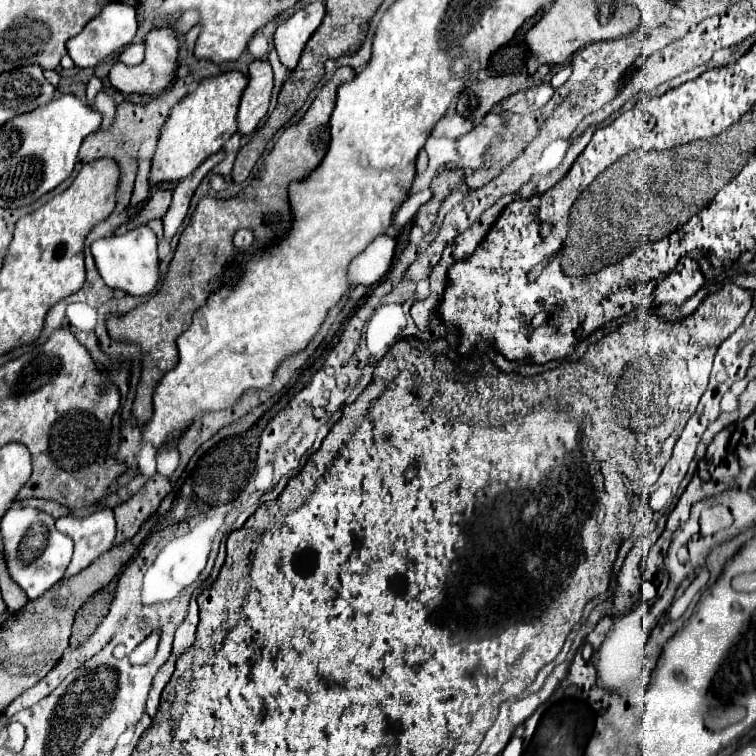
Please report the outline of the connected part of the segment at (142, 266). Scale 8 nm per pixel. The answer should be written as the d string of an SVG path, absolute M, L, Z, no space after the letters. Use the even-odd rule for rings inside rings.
M148 226L134 228L122 236L98 238L90 246L96 268L110 288L120 288L132 296L150 294L158 284L158 240Z

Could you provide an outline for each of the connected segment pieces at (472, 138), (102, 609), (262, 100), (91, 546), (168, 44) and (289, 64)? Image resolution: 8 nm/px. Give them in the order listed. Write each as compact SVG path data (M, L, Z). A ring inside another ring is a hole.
M490 112L482 124L474 126L468 134L456 140L456 150L460 154L460 160L454 162L454 166L456 168L480 168L482 156L488 148L490 138L496 136L500 130L502 130L502 118Z
M112 580L108 586L92 594L88 602L76 612L72 636L70 636L70 648L78 648L96 630L100 620L108 614L108 606L114 598L114 588L116 588L116 580Z
M256 60L250 64L248 74L248 88L244 90L240 110L238 110L238 134L250 136L258 122L266 116L270 106L270 94L272 94L272 66L264 60Z
M100 510L88 518L62 516L56 520L56 528L74 540L74 556L66 572L68 576L88 568L100 554L112 548L116 536L112 510Z
M166 26L160 30L152 30L146 36L146 56L144 62L138 66L126 66L122 62L114 62L108 78L110 84L120 90L122 94L132 94L132 92L140 92L140 94L160 94L164 88L170 88L174 82L174 72L176 72L176 56L178 56L178 38L176 32Z
M314 2L314 4L308 4L302 10L298 10L294 16L284 20L276 28L274 46L276 46L276 52L280 56L280 62L288 70L296 68L308 38L322 24L324 14L326 14L326 6L322 2Z

